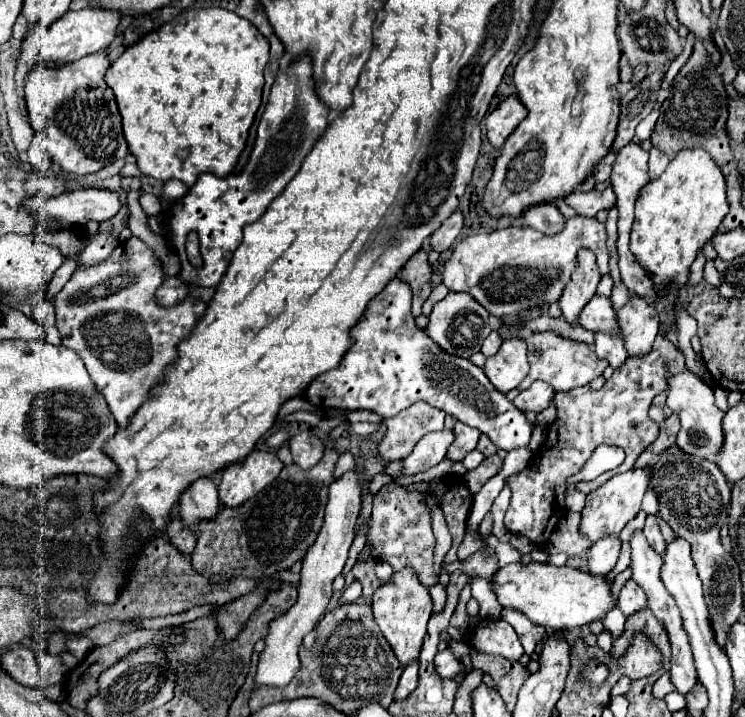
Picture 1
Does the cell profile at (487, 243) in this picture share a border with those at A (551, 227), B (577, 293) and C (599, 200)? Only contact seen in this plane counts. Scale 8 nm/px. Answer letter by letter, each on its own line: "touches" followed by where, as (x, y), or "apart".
A: touches (547, 234)
B: touches (576, 268)
C: touches (585, 217)

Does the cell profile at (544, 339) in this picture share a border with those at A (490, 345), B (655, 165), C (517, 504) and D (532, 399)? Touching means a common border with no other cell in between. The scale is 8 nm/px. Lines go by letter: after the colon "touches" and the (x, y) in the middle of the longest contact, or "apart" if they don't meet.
A: apart
B: apart
C: touches (572, 388)
D: touches (544, 382)

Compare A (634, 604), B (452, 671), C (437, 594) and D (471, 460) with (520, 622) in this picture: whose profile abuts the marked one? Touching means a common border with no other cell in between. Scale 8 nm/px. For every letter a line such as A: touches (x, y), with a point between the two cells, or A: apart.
A: apart
B: apart
C: apart
D: apart

